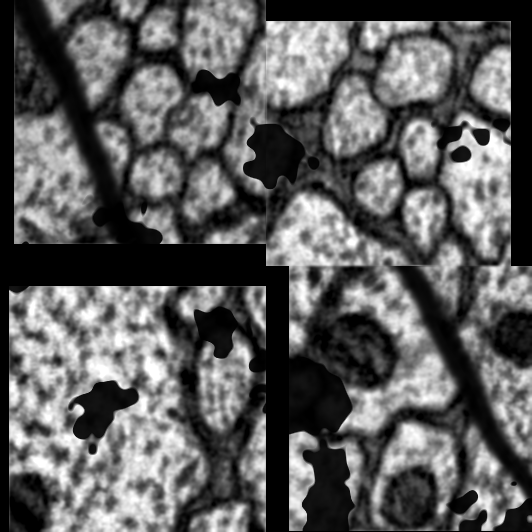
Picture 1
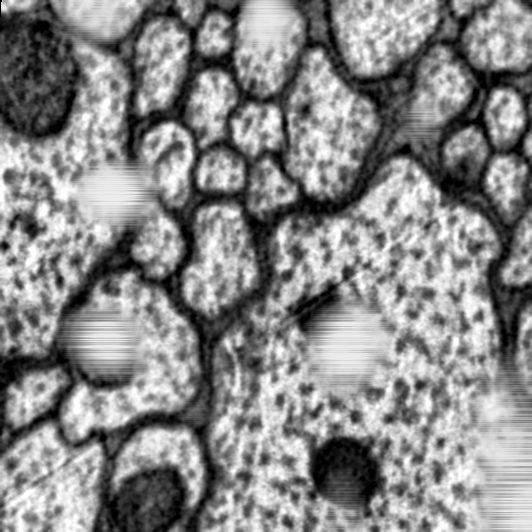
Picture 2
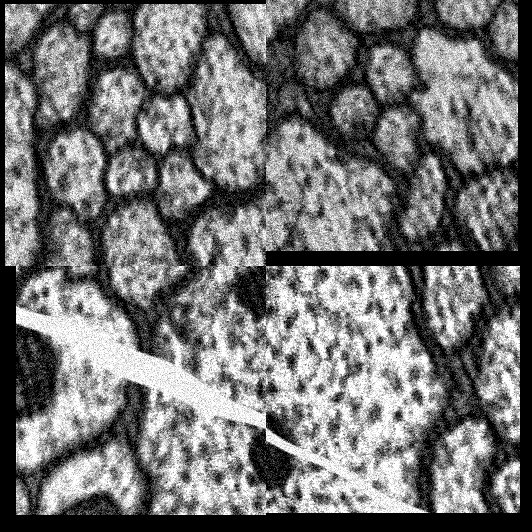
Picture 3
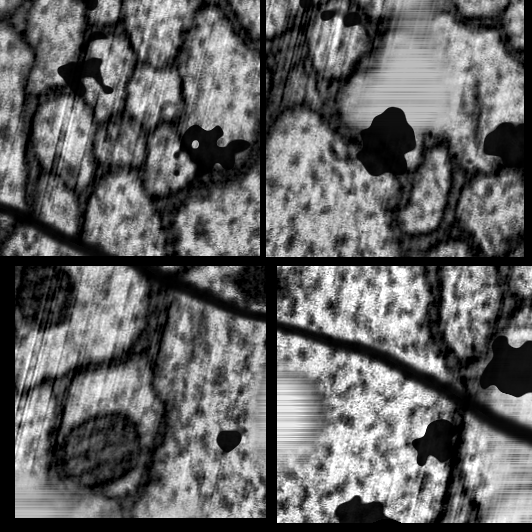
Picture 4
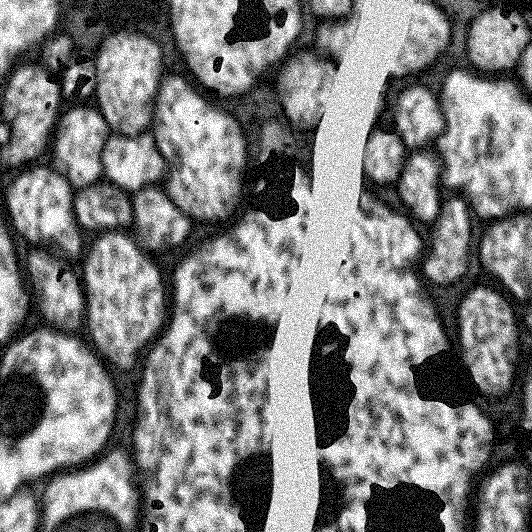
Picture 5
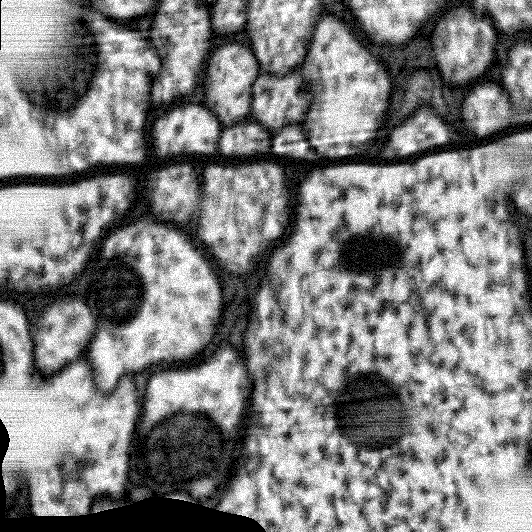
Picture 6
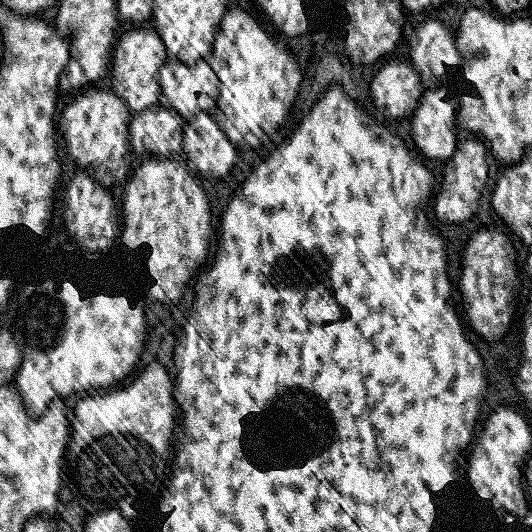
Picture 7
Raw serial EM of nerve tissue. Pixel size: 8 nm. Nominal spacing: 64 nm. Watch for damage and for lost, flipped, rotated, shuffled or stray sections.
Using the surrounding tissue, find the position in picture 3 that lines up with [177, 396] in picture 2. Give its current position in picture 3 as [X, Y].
[104, 414]

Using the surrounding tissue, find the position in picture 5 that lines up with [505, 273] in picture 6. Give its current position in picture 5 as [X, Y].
[424, 345]

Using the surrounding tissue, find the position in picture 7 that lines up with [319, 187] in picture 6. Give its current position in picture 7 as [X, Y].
[240, 207]

